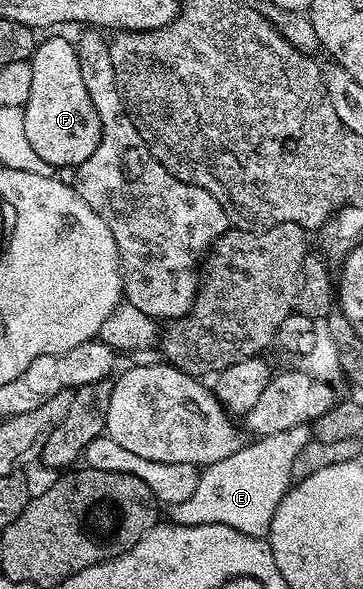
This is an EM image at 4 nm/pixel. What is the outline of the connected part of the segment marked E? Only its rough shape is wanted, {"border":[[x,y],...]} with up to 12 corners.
{"border":[[310,428],[244,444],[170,506],[177,525],[266,538]]}

